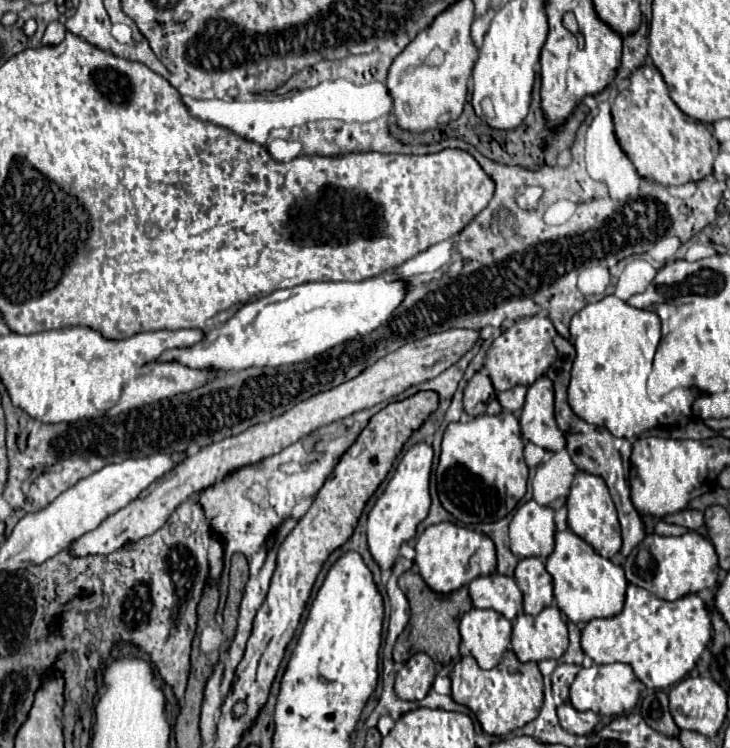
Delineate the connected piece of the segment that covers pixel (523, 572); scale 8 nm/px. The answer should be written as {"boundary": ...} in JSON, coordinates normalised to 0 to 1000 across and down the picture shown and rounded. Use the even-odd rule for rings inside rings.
{"boundary":[[[718,746],[704,762],[704,773],[718,794],[718,818],[737,821],[756,807],[756,773],[737,746]]]}

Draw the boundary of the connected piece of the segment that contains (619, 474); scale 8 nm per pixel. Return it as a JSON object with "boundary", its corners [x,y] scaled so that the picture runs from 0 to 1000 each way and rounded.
{"boundary":[[[762,449],[759,452],[759,463],[764,468],[764,481],[753,489],[753,495],[748,497],[748,503],[759,511],[759,527],[762,527],[762,564],[764,564],[764,572],[770,575],[773,586],[775,586],[775,602],[784,612],[784,618],[789,620],[789,626],[795,626],[797,631],[805,631],[805,634],[814,634],[814,636],[825,636],[836,660],[838,660],[838,668],[844,674],[844,682],[847,682],[847,695],[849,695],[849,703],[852,703],[852,741],[860,743],[866,738],[868,730],[874,730],[874,725],[879,725],[882,719],[882,701],[877,695],[877,687],[871,684],[871,679],[866,676],[863,671],[863,644],[860,644],[860,631],[863,631],[863,602],[866,602],[866,594],[863,588],[858,586],[844,586],[838,583],[830,572],[825,570],[814,570],[814,567],[805,567],[800,564],[797,559],[792,559],[784,545],[778,543],[778,535],[775,535],[775,521],[778,521],[778,511],[781,511],[781,495],[784,495],[784,484],[786,484],[786,463],[770,452],[770,449]]]}

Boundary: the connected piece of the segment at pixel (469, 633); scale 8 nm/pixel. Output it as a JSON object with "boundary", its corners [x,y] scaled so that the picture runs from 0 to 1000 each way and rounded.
{"boundary":[[[647,813],[630,829],[633,861],[647,872],[655,890],[677,893],[699,861],[701,834],[679,816]]]}

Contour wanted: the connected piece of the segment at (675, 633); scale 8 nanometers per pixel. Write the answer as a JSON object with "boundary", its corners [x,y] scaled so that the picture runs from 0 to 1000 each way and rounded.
{"boundary":[[[860,781],[852,818],[838,826],[803,832],[795,861],[816,888],[863,888],[871,906],[885,920],[910,922],[934,909],[953,890],[973,853],[973,818],[953,794],[912,805],[877,783]]]}

